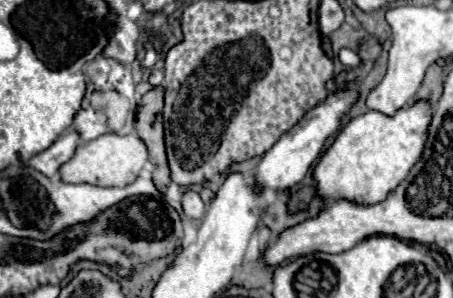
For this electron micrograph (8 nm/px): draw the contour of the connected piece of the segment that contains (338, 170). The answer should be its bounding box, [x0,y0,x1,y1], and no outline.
[314,99,432,203]

